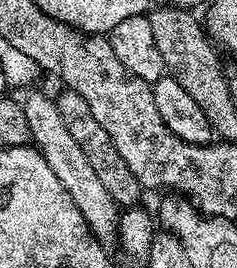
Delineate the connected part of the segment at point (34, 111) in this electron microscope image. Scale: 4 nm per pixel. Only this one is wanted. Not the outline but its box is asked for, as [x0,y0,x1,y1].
[19,89,119,239]

